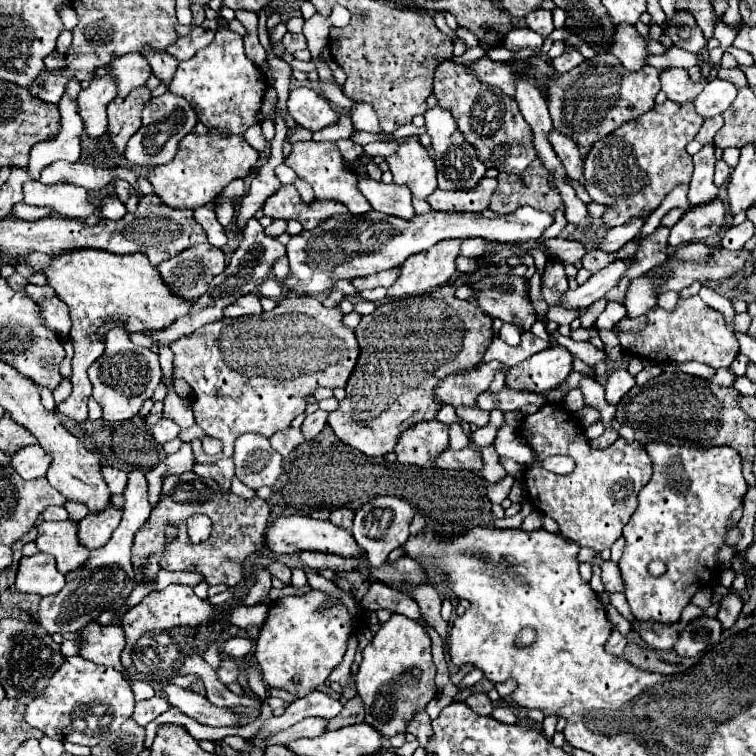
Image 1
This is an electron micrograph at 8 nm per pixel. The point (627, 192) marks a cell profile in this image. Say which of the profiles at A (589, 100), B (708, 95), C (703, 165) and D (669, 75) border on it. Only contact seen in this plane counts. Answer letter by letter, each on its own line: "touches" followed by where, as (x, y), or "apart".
A: touches (617, 127)
B: touches (697, 112)
C: touches (693, 170)
D: touches (679, 102)

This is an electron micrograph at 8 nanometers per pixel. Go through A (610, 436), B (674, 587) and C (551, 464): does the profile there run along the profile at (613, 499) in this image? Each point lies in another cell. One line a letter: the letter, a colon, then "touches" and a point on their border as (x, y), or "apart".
A: touches (601, 448)
B: touches (641, 489)
C: touches (556, 472)

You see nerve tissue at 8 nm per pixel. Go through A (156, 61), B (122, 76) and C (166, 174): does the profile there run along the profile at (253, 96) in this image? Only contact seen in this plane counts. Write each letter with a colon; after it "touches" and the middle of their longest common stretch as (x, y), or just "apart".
A: touches (175, 73)
B: apart
C: touches (224, 134)

